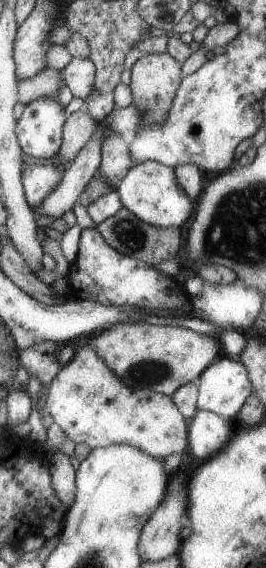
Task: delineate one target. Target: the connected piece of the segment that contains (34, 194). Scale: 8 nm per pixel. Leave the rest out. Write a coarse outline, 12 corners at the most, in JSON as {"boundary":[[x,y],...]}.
{"boundary":[[24,168],[25,199],[37,209],[60,183],[65,168]]}

